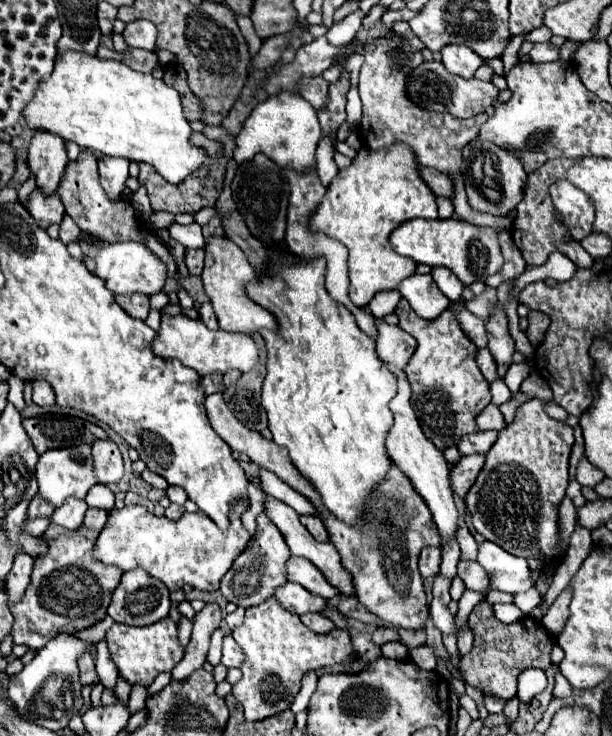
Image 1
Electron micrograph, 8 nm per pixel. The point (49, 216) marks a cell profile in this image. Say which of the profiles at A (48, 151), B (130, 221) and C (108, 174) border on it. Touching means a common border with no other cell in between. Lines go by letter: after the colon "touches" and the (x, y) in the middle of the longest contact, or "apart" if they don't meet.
A: touches (44, 192)
B: touches (61, 202)
C: apart

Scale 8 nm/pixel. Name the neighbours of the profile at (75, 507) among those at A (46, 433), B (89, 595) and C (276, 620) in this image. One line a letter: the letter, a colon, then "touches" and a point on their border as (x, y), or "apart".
A: apart
B: touches (71, 530)
C: apart

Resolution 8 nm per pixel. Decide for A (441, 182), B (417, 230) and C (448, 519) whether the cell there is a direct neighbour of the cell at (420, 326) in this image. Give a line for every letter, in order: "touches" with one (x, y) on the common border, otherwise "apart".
A: apart
B: apart
C: touches (416, 416)

